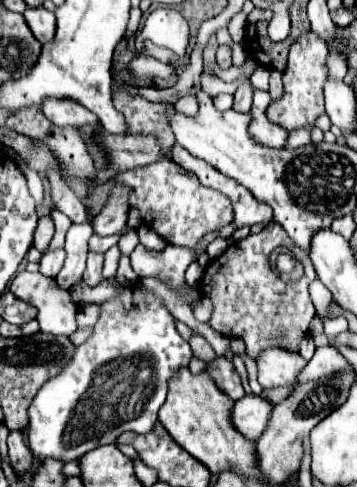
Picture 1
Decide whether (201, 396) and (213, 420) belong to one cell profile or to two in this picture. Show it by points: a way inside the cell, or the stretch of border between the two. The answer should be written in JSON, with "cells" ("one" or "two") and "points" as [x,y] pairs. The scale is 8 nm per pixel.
{"cells":"one","points":[[203,409]]}

